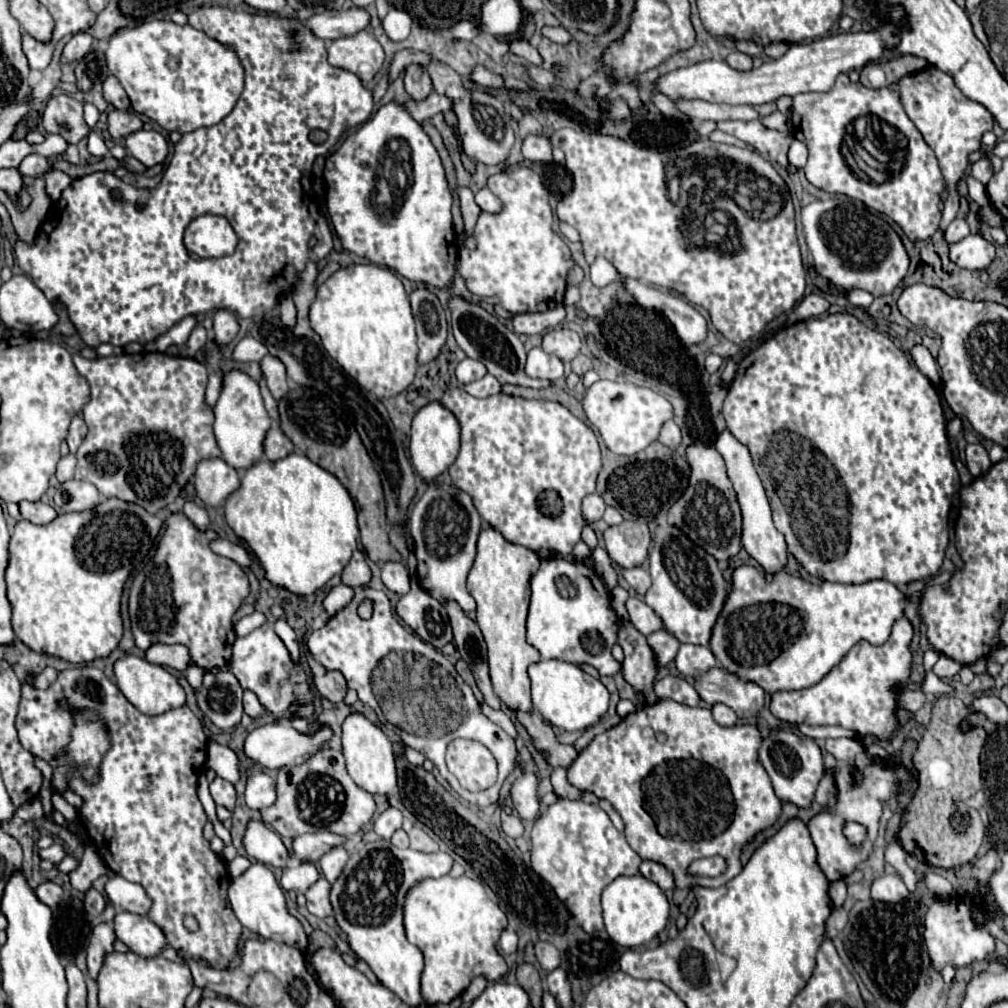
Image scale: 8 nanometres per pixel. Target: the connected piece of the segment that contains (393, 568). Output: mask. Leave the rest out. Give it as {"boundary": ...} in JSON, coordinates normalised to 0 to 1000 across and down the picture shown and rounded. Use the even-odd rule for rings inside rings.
{"boundary":[[[381,559],[379,578],[393,590],[401,590],[407,586],[407,572],[399,559]]]}

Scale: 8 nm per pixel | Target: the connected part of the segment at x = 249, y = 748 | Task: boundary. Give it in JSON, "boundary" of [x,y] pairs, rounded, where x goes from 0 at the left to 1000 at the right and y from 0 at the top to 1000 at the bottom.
{"boundary":[[[274,715],[270,719],[262,719],[262,721],[256,721],[252,723],[246,731],[244,731],[244,737],[242,737],[242,745],[244,749],[258,757],[260,761],[266,761],[266,763],[278,763],[278,761],[294,761],[294,759],[300,759],[308,749],[313,749],[313,745],[325,737],[329,733],[329,723],[327,719],[323,717],[317,717],[313,725],[310,727],[298,727],[294,725],[286,715]]]}

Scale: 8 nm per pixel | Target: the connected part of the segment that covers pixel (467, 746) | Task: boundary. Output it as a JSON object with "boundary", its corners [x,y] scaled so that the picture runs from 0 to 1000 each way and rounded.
{"boundary":[[[450,733],[442,745],[442,759],[446,767],[464,785],[478,785],[488,781],[494,771],[490,749],[466,733]]]}

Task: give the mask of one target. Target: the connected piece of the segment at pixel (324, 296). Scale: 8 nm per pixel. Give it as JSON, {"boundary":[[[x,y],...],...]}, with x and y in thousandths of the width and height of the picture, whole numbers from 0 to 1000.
{"boundary":[[[349,261],[329,271],[315,285],[308,324],[317,332],[325,352],[373,394],[391,394],[411,378],[415,342],[407,299],[399,279],[385,265]]]}

